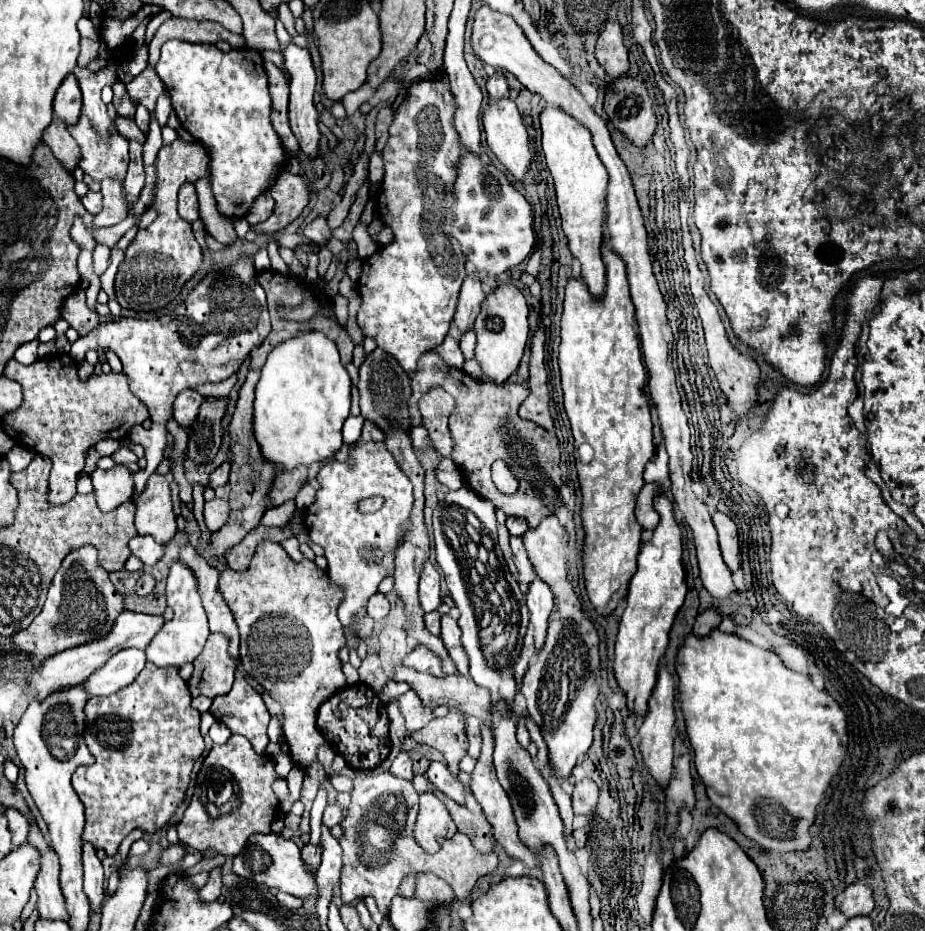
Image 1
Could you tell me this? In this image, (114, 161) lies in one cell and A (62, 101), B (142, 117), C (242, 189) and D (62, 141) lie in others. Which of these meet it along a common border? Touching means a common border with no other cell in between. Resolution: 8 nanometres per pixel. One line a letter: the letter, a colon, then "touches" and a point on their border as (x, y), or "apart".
A: touches (76, 122)
B: apart
C: apart
D: touches (77, 145)

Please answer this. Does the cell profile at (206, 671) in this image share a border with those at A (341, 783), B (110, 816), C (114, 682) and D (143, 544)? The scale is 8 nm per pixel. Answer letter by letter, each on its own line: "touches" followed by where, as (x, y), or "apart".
A: apart
B: touches (188, 689)
C: apart
D: apart

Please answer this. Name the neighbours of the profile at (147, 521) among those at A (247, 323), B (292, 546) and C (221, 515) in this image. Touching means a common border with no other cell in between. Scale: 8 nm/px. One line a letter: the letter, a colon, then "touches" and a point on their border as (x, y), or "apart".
A: touches (144, 486)
B: apart
C: apart

